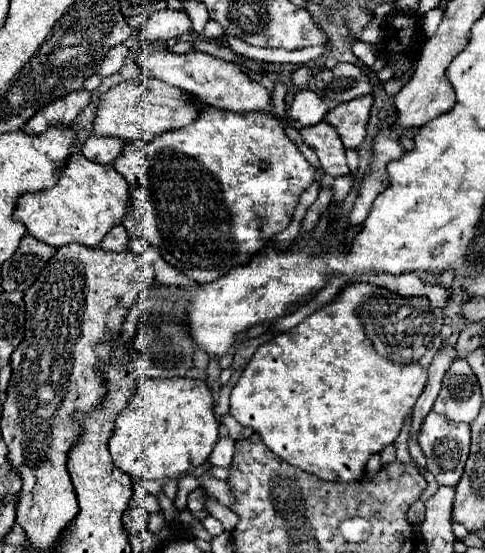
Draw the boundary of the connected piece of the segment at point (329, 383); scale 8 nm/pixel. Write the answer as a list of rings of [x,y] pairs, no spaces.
[[[367,282],[345,286],[333,302],[255,350],[231,390],[231,416],[253,428],[291,466],[323,480],[359,480],[369,456],[395,442],[403,418],[423,392],[427,368],[441,346],[441,326],[441,308],[431,306],[427,298],[399,296]]]

